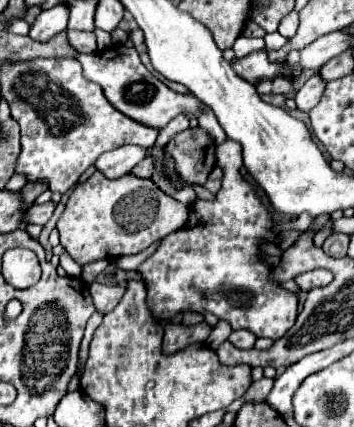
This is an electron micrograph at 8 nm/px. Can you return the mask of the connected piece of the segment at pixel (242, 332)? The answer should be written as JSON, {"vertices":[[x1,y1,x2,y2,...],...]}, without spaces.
{"vertices":[[237,329,237,331,233,331,233,333,229,335,229,341,231,341,235,347,239,347,239,349,249,349,249,347,253,347,255,339,257,339,257,337,253,337,253,333,249,333,247,329]]}

